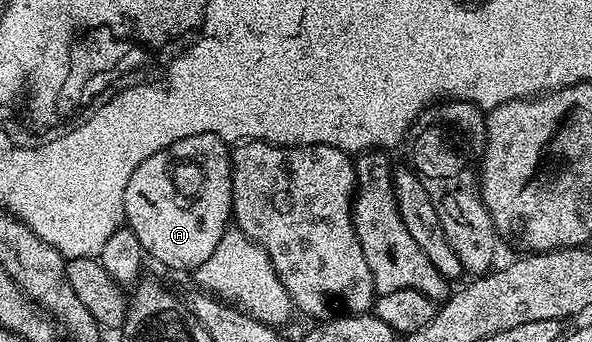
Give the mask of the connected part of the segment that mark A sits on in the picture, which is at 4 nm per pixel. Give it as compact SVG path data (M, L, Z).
M194 134L166 146L162 150L158 150L158 154L150 154L150 158L146 158L146 162L142 162L138 166L138 170L134 170L134 174L130 174L130 182L126 182L124 219L126 227L134 230L134 234L138 234L138 242L142 242L145 253L151 259L153 256L158 263L165 264L166 267L173 268L176 272L191 273L198 266L202 266L202 262L206 262L206 258L210 258L210 254L214 254L218 242L222 242L222 234L229 227L232 220L232 158L229 145L214 134Z

